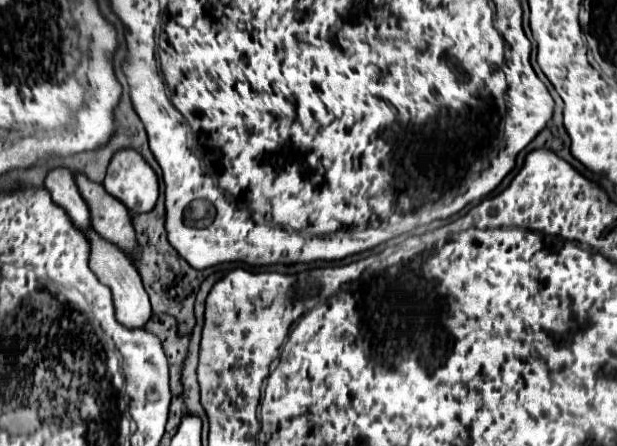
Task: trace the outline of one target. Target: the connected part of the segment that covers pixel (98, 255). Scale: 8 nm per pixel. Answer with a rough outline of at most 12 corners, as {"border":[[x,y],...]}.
{"border":[[84,231],[88,263],[112,291],[122,327],[144,327],[152,317],[148,293],[130,259]]}

